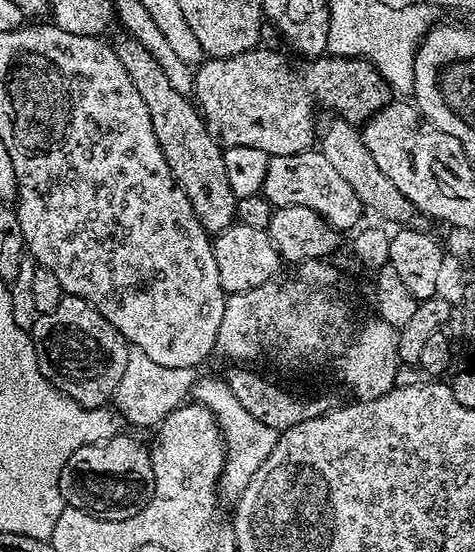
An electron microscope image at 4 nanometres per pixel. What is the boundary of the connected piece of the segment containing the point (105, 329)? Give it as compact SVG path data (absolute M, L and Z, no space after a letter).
M64 296L53 312L39 316L29 333L42 361L71 397L96 408L106 407L114 399L125 368L129 368L133 347L125 335L117 332L117 328L93 308L93 304L84 298Z

